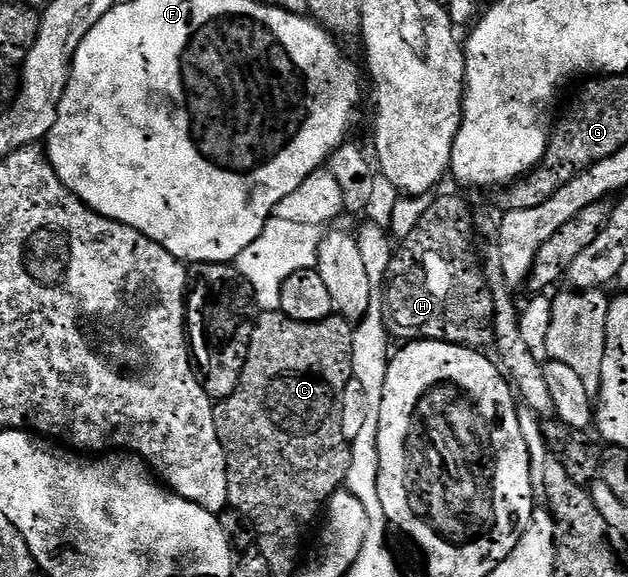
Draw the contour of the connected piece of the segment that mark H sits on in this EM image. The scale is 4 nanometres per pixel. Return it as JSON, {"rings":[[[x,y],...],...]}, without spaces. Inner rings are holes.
{"rings":[[[451,194],[448,198],[436,197],[432,206],[424,216],[421,217],[420,223],[417,224],[415,231],[409,233],[407,239],[398,243],[397,249],[392,256],[392,262],[389,264],[386,286],[384,288],[384,324],[392,339],[403,338],[399,340],[434,340],[437,342],[452,342],[455,346],[466,346],[468,348],[487,348],[495,341],[495,305],[491,288],[487,284],[487,275],[484,267],[481,265],[481,258],[475,255],[475,234],[477,238],[477,226],[475,230],[475,218],[471,215],[471,206],[463,198]]]}

